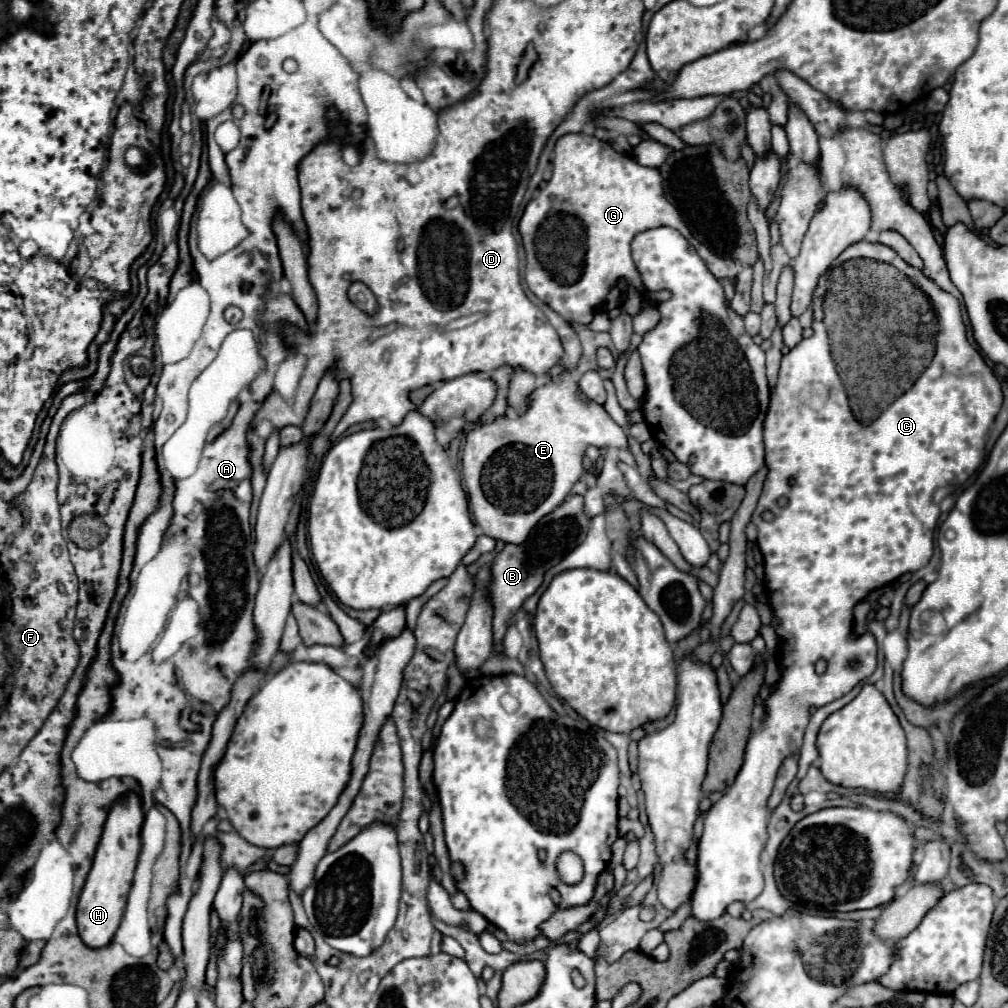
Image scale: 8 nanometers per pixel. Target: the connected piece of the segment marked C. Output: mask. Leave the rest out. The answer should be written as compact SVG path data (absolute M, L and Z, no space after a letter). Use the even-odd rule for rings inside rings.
M867 241L855 243L855 245L847 247L837 259L839 259L839 263L845 263L847 259L859 259L859 255L863 255L865 259L879 259L883 263L891 263L893 267L899 267L899 271L903 271L917 287L923 289L923 293L931 299L931 305L933 305L937 321L939 321L937 349L935 349L935 357L933 357L931 365L923 371L923 375L915 381L915 385L907 393L903 393L899 399L895 399L874 422L868 425L860 423L855 419L851 411L849 398L847 393L845 393L845 389L843 389L843 383L841 383L839 375L835 375L835 363L831 363L829 337L827 337L827 331L823 327L823 295L825 295L825 277L823 277L819 287L817 287L817 291L815 291L815 297L813 297L813 313L815 313L813 331L815 331L815 335L811 339L803 339L781 361L779 381L777 381L777 387L775 387L775 391L771 395L771 405L769 405L769 411L767 411L767 417L765 417L765 425L763 425L763 433L765 433L765 463L769 467L769 473L767 473L767 479L765 479L765 485L763 485L763 493L759 497L757 509L755 509L755 513L751 517L751 521L759 529L757 545L759 545L759 549L763 553L763 559L765 559L767 593L769 593L769 601L771 601L771 607L773 607L777 623L779 623L777 635L781 639L781 647L779 647L777 659L779 659L779 669L781 669L781 681L777 683L775 691L769 695L769 699L765 703L767 711L765 711L765 717L761 721L761 727L751 731L751 737L749 737L749 743L747 743L747 749L745 749L745 763L743 763L735 783L727 789L727 793L717 803L713 803L713 807L705 815L703 835L699 839L699 853L697 853L697 887L695 887L693 897L691 897L691 911L693 911L693 917L699 919L699 921L719 919L719 915L723 915L725 909L733 901L749 903L749 901L753 901L763 891L763 873L761 873L761 867L759 867L759 855L761 855L761 851L765 847L765 841L767 841L767 819L769 819L767 799L769 799L769 795L773 791L775 775L777 775L783 759L787 755L791 755L793 751L801 749L803 731L805 731L805 727L809 723L809 707L821 707L821 705L827 705L827 703L847 695L859 681L867 679L875 671L875 667L877 667L877 643L875 643L875 637L871 633L863 633L857 641L849 639L851 625L853 625L853 607L859 601L863 601L867 597L867 593L871 593L873 589L879 589L879 587L899 579L901 575L917 571L917 569L921 569L921 567L925 567L929 563L929 559L933 555L933 533L935 533L937 519L939 519L939 513L941 513L939 511L939 501L947 493L951 493L957 485L965 483L977 471L977 467L981 465L981 461L983 461L983 447L985 447L985 435L987 435L987 431L989 431L989 427L991 427L991 423L993 423L993 419L999 413L1001 403L1003 403L1003 393L1001 393L999 381L995 379L993 371L987 367L987 363L983 361L979 351L975 347L971 347L971 343L965 337L965 325L963 325L963 319L961 319L961 305L959 305L959 301L953 295L949 295L947 291L935 287L935 283L931 283L931 279L927 279L919 269L907 265L903 259L899 259L899 255L895 255L895 251L891 251L891 247L885 247L881 243L875 243L875 245L867 243ZM819 659L827 659L829 661L829 667L827 667L827 671L823 675L815 673L815 663ZM851 661L857 661L859 667L851 667L849 665Z

